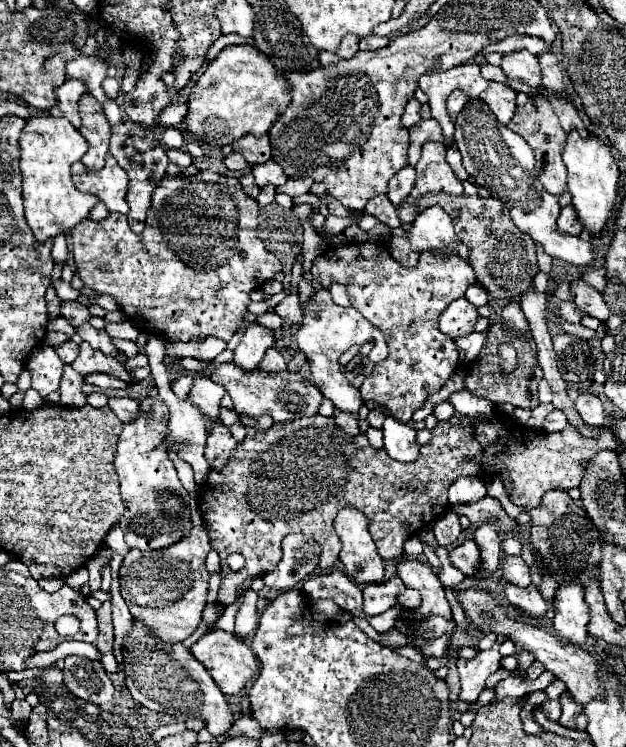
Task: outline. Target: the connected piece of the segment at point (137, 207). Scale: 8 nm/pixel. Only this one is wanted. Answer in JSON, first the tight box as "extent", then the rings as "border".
{"extent":[110,120,168,234],"border":[[[124,120],[120,126],[112,128],[110,152],[118,160],[118,164],[126,170],[126,174],[130,178],[130,188],[126,194],[126,202],[130,206],[128,222],[130,222],[130,228],[136,234],[140,234],[144,230],[144,218],[146,218],[146,212],[150,206],[152,190],[158,184],[158,180],[166,174],[166,168],[168,168],[166,152],[162,148],[162,144],[156,140],[156,136],[150,132],[150,128],[146,128],[142,124],[134,124],[130,120]]]}

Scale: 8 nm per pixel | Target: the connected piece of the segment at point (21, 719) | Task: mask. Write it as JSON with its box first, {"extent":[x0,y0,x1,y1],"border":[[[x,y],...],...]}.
{"extent":[10,700,32,724],"border":[[[14,700],[14,704],[12,704],[12,708],[10,708],[10,712],[12,712],[12,716],[14,716],[14,720],[18,722],[18,724],[26,724],[26,720],[28,720],[28,714],[32,712],[32,706],[26,702],[26,700]]]}

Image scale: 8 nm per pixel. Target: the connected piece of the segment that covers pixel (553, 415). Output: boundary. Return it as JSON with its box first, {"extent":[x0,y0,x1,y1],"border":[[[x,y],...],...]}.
{"extent":[544,410,568,432],"border":[[[552,410],[546,420],[544,420],[544,432],[560,432],[568,426],[568,418],[566,414],[562,414],[562,410]]]}

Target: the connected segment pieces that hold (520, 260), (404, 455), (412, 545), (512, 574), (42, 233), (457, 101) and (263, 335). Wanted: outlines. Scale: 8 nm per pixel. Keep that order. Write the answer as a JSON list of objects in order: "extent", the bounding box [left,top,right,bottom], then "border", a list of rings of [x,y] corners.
[{"extent":[416,192,538,298],"border":[[[446,192],[426,194],[416,202],[422,212],[430,204],[440,204],[452,218],[454,228],[458,228],[458,236],[468,246],[468,262],[476,272],[476,282],[486,286],[486,292],[494,298],[518,298],[534,280],[538,272],[536,264],[536,244],[530,240],[510,218],[510,212],[496,198],[480,198],[480,196],[450,196]]]},{"extent":[384,416,420,462],"border":[[[386,416],[384,420],[384,450],[390,454],[390,458],[400,462],[414,462],[418,458],[420,446],[416,444],[416,430],[402,424],[400,420],[394,420],[392,416]]]},{"extent":[404,538,424,558],"border":[[[408,538],[404,542],[404,552],[412,558],[420,558],[424,554],[424,548],[422,548],[422,542],[418,538]]]},{"extent":[502,556,530,588],"border":[[[504,556],[502,558],[502,574],[504,574],[504,580],[514,584],[514,586],[520,586],[520,588],[526,588],[530,586],[530,568],[526,566],[526,562],[520,558],[520,556]]]},{"extent":[20,116,100,242],"border":[[[34,116],[26,122],[20,134],[20,170],[22,198],[26,222],[38,242],[46,242],[58,234],[70,234],[72,228],[90,216],[90,210],[100,202],[94,194],[80,192],[72,182],[72,164],[88,150],[86,138],[72,128],[66,118]]]},{"extent":[448,92,470,120],"border":[[[454,92],[450,94],[450,100],[448,100],[448,112],[450,112],[450,118],[456,120],[458,112],[464,110],[464,106],[470,102],[470,96],[466,92]]]},{"extent":[234,324,274,372],"border":[[[254,324],[250,328],[246,328],[240,344],[236,346],[234,354],[236,354],[236,366],[242,368],[244,372],[252,372],[258,368],[258,364],[262,362],[264,354],[268,348],[274,346],[274,334],[272,330]]]}]

